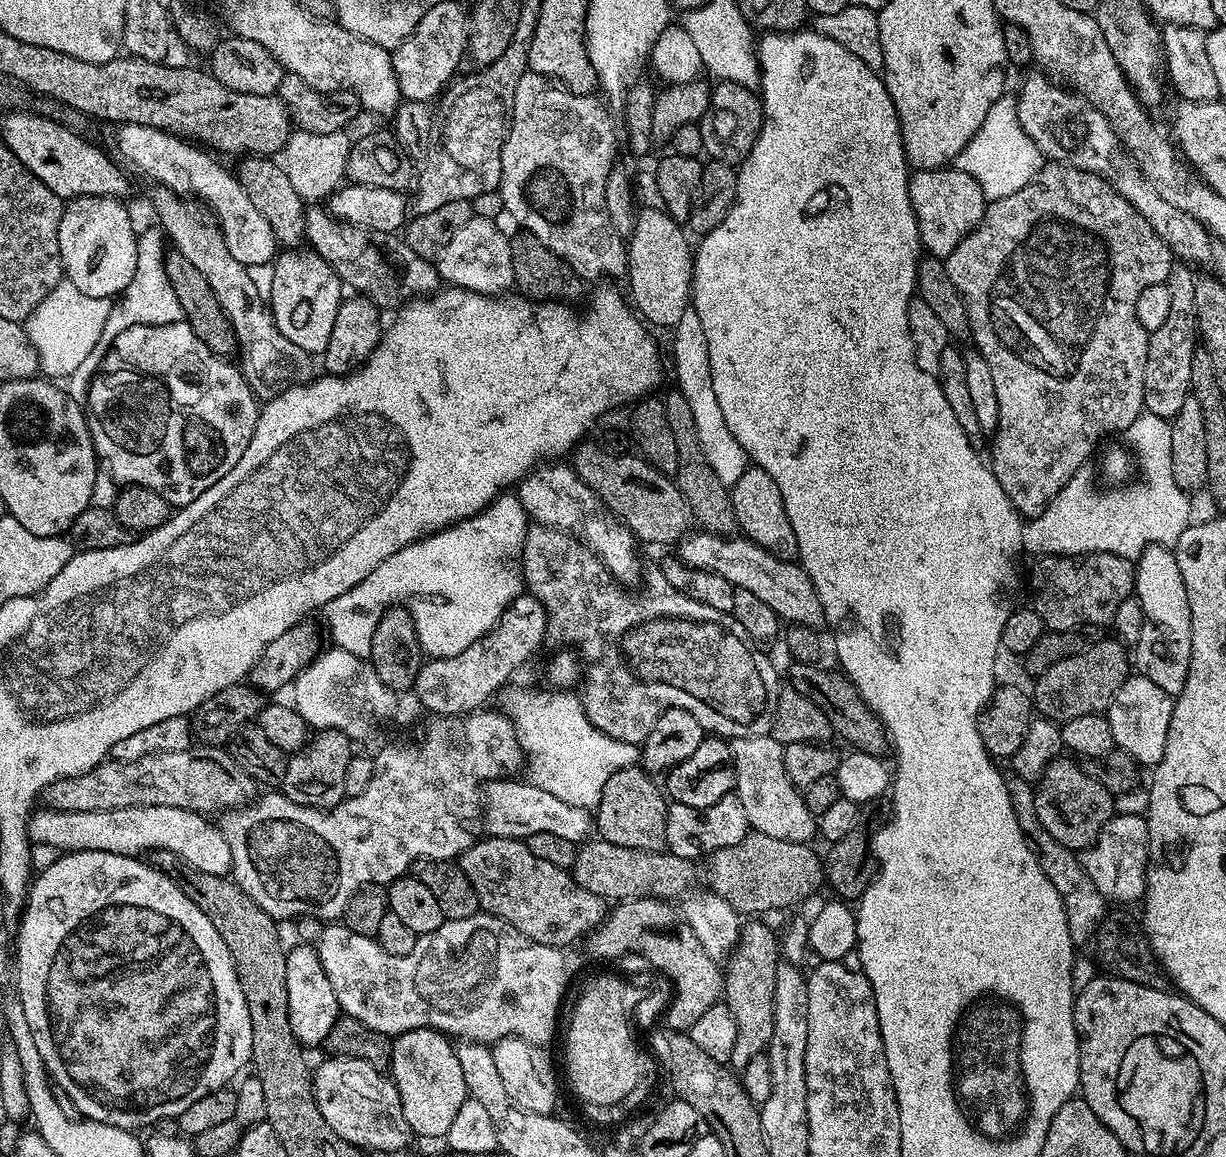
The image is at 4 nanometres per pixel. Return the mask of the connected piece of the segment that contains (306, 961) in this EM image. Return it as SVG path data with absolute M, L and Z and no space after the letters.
M296 944L286 952L286 1002L290 1006L290 1030L302 1046L308 1044L323 1045L330 1034L330 1026L341 1016L338 997L334 995L334 986L322 970L322 958L315 947L309 944Z

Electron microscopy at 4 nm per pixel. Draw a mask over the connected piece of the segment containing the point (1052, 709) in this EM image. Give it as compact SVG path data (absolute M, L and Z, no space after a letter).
M1110 638L1110 640L1100 640L1097 644L1096 641L1089 643L1088 647L1082 650L1082 654L1074 654L1070 658L1062 658L1062 662L1054 662L1050 670L1035 677L1036 689L1031 689L1030 692L1035 711L1041 717L1057 722L1070 718L1082 718L1082 714L1107 713L1116 696L1116 691L1122 687L1130 675L1130 656L1129 653L1127 656L1124 651L1126 651L1124 644L1116 638Z

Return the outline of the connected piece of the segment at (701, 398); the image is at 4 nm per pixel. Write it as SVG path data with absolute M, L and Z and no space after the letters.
M690 306L682 314L672 334L672 364L676 367L676 380L680 383L677 384L678 390L686 402L690 402L694 426L698 426L698 442L702 442L706 462L710 462L714 474L718 474L718 482L734 485L749 468L750 461L742 446L738 446L738 438L730 434L726 418L722 418L722 410L718 410L718 398L714 398L714 382L710 378L710 350L706 350L706 333L702 331L698 314Z

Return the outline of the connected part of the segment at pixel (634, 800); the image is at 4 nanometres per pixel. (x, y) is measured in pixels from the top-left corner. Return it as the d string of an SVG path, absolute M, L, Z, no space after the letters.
M640 766L618 770L607 779L601 801L594 809L594 828L599 839L643 852L658 852L665 847L669 801L661 785L659 788L652 780L655 779Z

